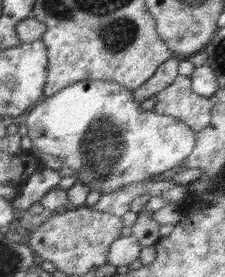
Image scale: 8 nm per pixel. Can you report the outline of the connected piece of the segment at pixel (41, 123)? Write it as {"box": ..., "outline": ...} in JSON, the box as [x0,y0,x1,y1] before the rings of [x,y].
{"box":[24,81,199,194],"outline":[[[78,81],[69,85],[31,107],[24,122],[28,128],[27,136],[32,141],[29,152],[34,157],[39,158],[40,153],[58,156],[79,173],[76,181],[87,185],[90,191],[101,191],[102,194],[118,191],[132,183],[144,183],[168,176],[176,165],[186,161],[199,139],[199,133],[178,117],[156,113],[154,110],[143,112],[132,90],[115,81]]]}

